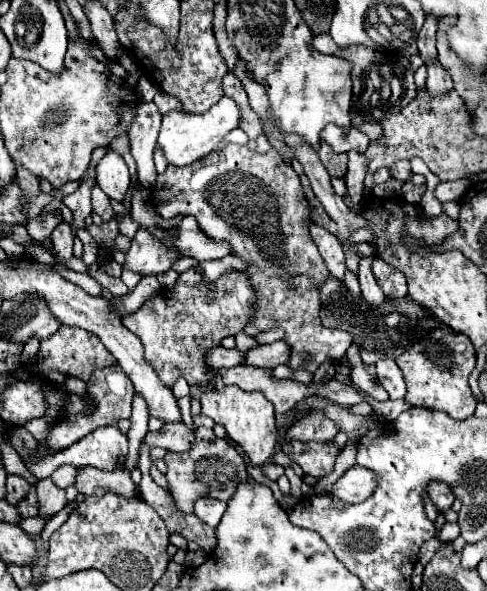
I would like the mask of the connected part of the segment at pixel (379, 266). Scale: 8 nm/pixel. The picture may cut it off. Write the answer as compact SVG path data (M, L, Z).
M374 257L372 273L388 299L402 299L408 293L404 273L400 273L398 269L392 269L392 265L388 265L386 261Z

